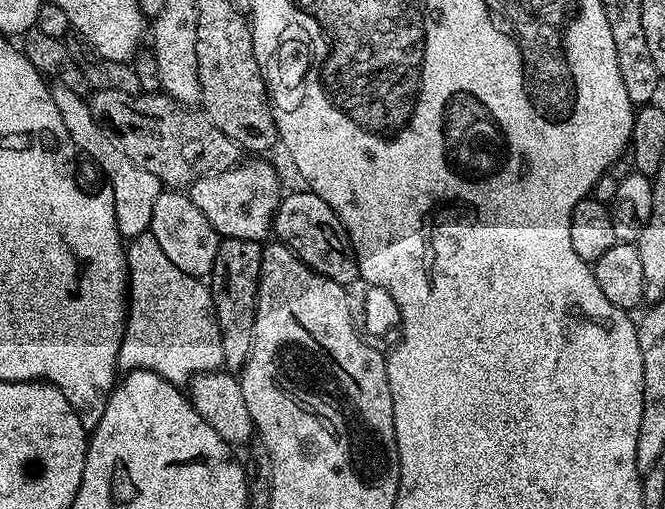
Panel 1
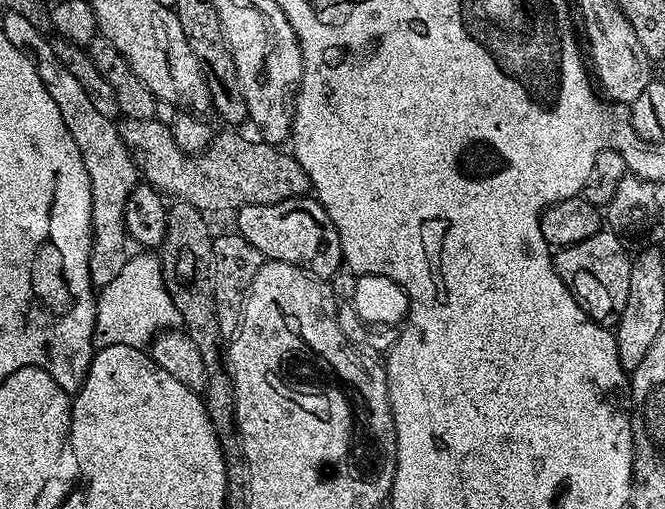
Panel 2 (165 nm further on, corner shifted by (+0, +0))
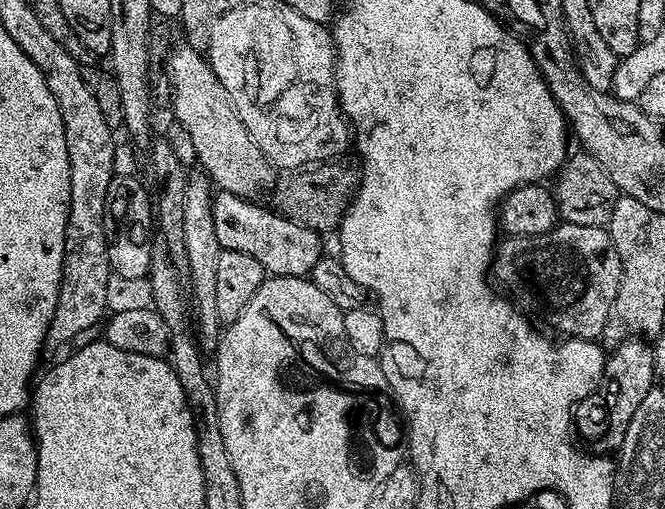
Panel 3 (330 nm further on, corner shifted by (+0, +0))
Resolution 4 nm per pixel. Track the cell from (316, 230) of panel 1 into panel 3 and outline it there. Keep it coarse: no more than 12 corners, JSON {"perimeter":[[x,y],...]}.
{"perimeter":[[217,191],[214,231],[274,276],[307,277],[321,233]]}

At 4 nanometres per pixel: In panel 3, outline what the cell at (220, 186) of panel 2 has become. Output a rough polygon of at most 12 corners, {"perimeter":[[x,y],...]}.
{"perimeter":[[325,162],[289,171],[271,207],[321,234],[335,233],[360,170]]}

